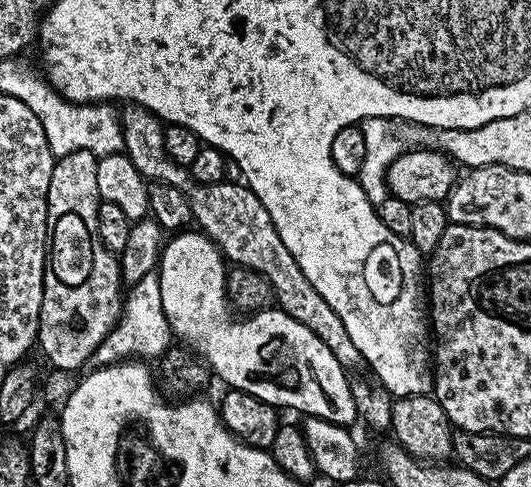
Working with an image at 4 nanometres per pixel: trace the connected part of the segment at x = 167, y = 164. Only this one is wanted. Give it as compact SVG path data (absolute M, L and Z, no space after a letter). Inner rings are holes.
M134 105L124 106L122 110L123 151L133 161L133 165L137 165L137 173L141 173L148 181L177 185L177 189L186 191L192 220L197 224L198 230L215 242L224 260L236 267L248 267L261 273L261 277L271 283L278 310L289 313L289 317L301 321L305 329L317 333L329 353L333 353L333 357L337 357L337 361L345 369L360 366L363 355L357 345L353 345L353 337L349 337L345 321L341 321L341 317L333 313L329 301L325 301L325 297L321 297L321 293L313 289L309 277L301 273L301 265L297 265L293 253L285 249L285 241L281 241L281 233L277 233L269 217L269 209L261 205L250 187L242 182L231 183L232 181L201 185L188 168L177 165L167 156L164 124L153 112Z

